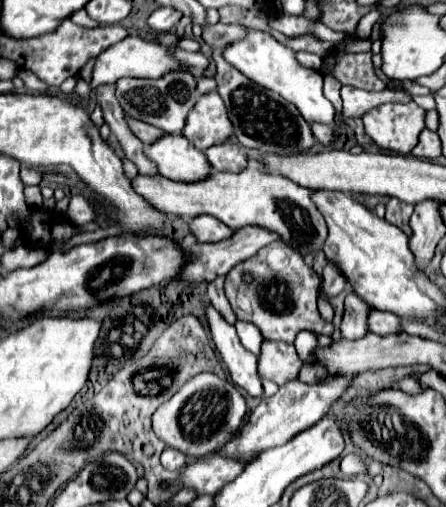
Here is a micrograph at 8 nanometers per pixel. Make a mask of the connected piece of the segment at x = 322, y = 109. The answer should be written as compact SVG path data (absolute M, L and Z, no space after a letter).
M248 29L242 39L230 43L224 49L224 59L232 67L240 69L240 73L250 77L254 83L258 83L270 91L276 91L286 101L294 103L308 123L318 121L318 123L334 125L336 115L334 115L332 103L322 93L322 75L316 69L306 69L306 67L298 65L294 51L288 49L284 43L280 43L270 33L264 33L258 29Z

